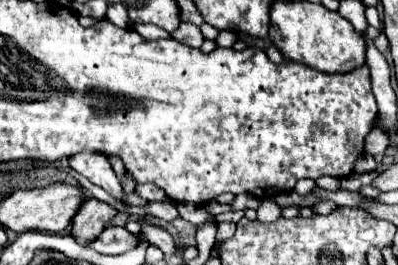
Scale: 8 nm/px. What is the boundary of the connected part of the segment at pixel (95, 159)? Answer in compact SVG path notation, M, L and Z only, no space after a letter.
M79 152L79 154L73 154L71 158L67 158L67 162L73 170L77 170L85 178L89 178L93 184L107 190L113 198L121 198L123 188L119 184L119 178L115 176L107 156L95 154L95 152Z

